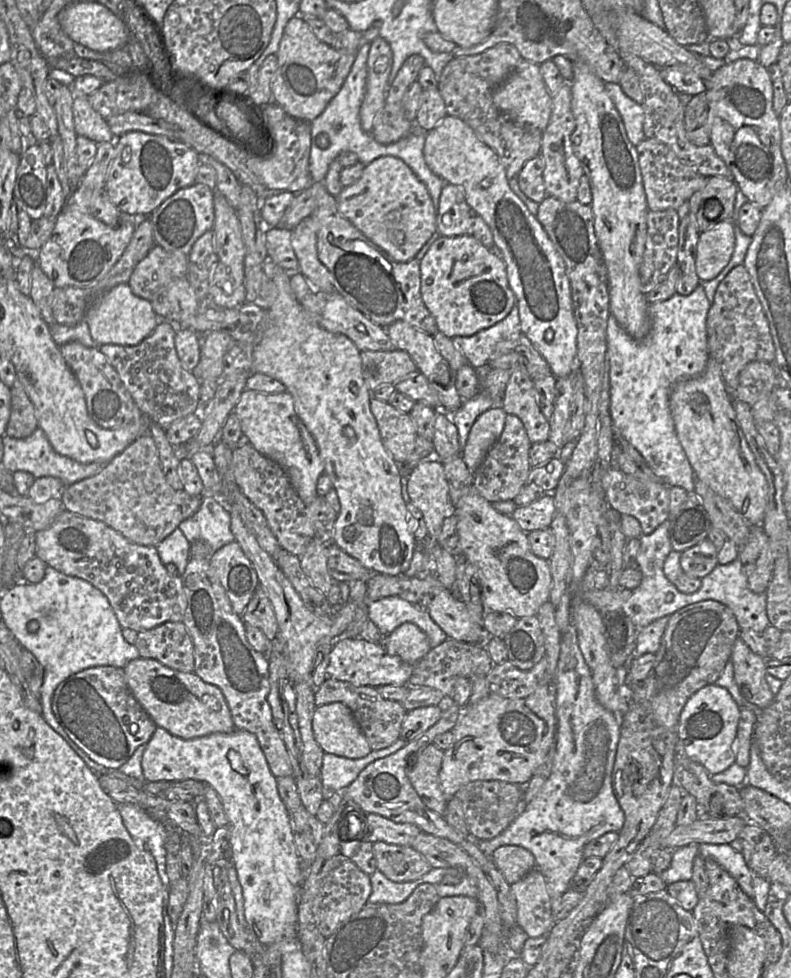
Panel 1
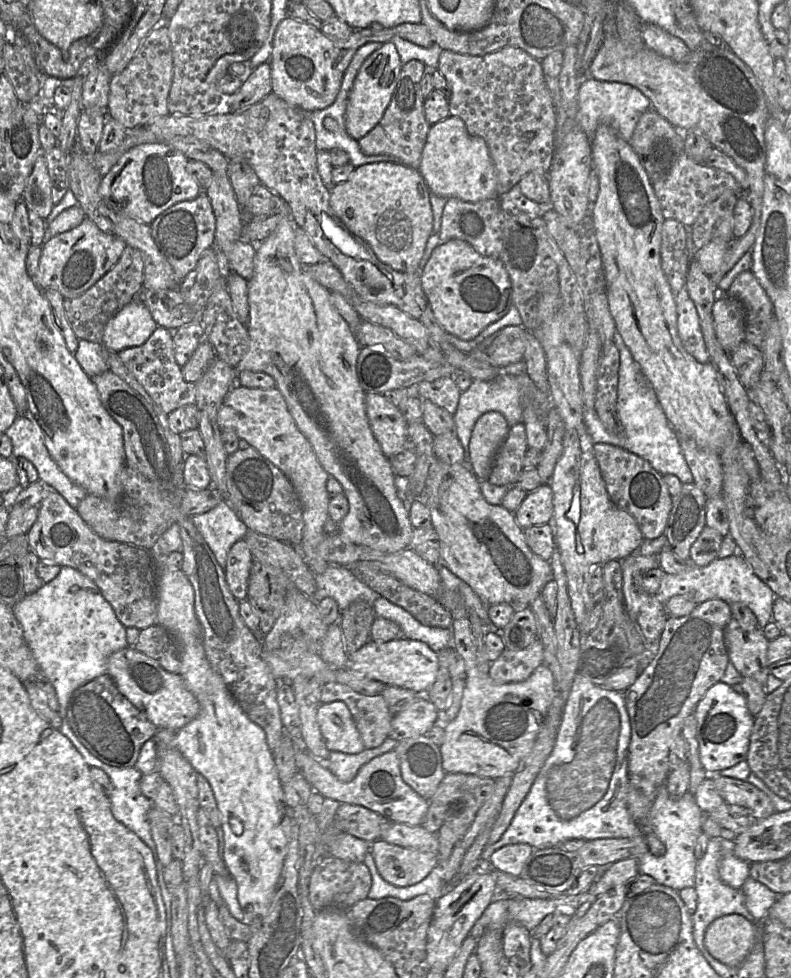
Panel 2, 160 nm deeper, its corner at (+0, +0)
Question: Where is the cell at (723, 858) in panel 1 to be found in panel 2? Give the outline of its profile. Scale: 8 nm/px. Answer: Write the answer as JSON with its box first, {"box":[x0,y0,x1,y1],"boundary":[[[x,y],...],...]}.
{"box":[692,837,758,953],"boundary":[[[721,837],[710,838],[703,858],[697,861],[695,890],[697,893],[697,908],[692,915],[693,938],[696,946],[702,953],[709,953],[704,945],[705,932],[708,926],[722,916],[739,914],[752,923],[758,923],[749,912],[745,904],[745,897],[741,889],[735,889],[725,884],[719,876],[721,860]]]}

